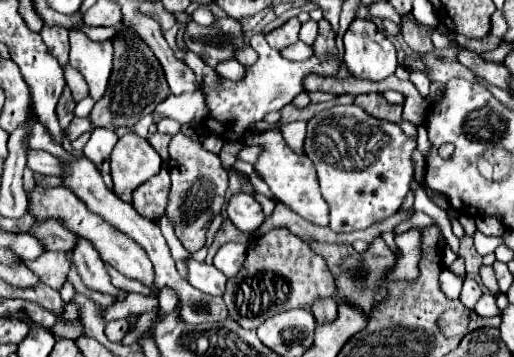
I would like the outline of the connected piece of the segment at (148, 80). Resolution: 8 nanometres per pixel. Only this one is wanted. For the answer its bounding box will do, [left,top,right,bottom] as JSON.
[89,26,169,128]

